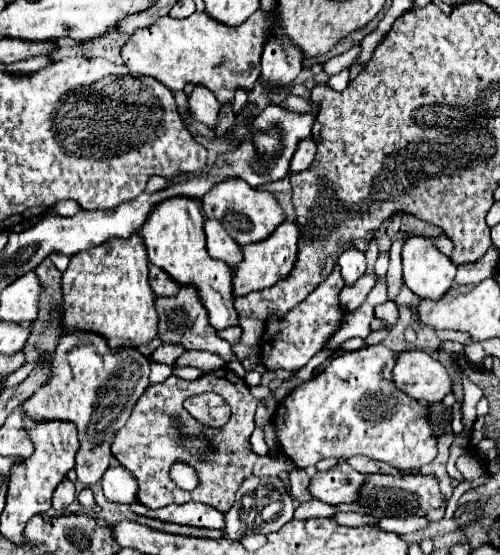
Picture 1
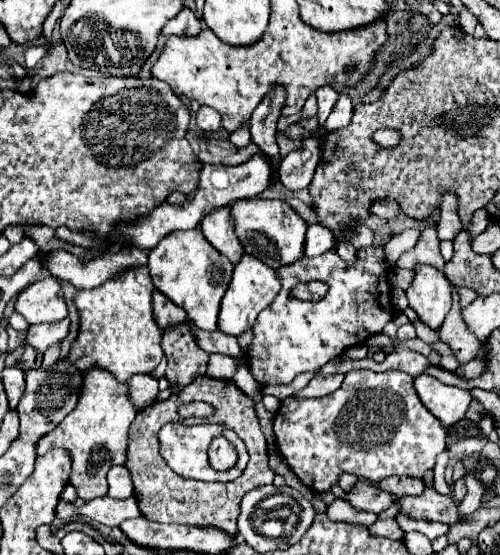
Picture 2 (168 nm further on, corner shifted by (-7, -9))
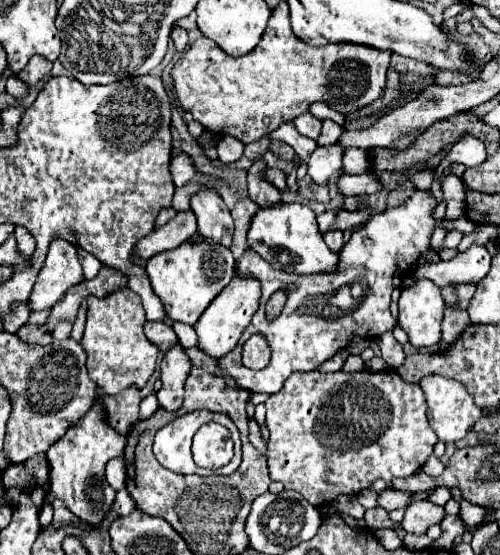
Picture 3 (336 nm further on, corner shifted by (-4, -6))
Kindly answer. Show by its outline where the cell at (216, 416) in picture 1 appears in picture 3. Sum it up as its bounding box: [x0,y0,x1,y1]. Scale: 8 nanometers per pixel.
[157,343,193,411]

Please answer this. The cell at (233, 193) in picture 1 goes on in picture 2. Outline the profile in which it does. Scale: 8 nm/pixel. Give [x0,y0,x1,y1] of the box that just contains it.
[232,200,308,268]

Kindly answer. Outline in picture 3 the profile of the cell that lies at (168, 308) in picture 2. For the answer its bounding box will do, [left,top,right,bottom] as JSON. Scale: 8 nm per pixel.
[145,321,177,351]

